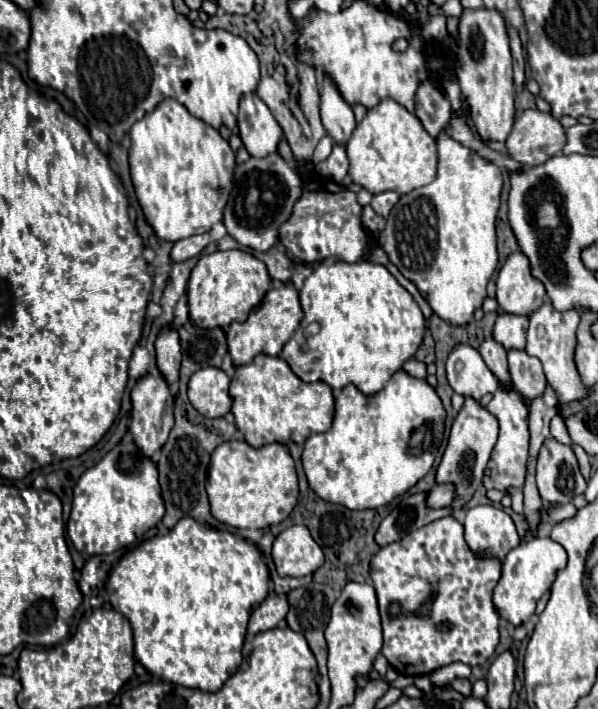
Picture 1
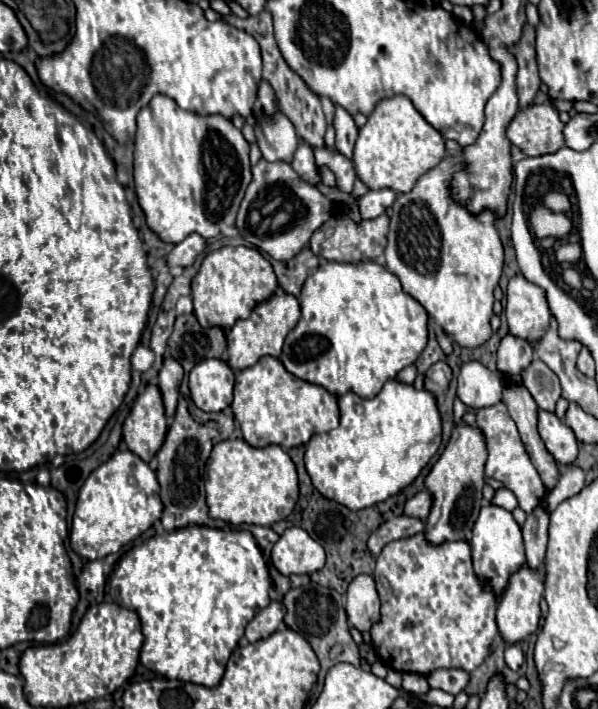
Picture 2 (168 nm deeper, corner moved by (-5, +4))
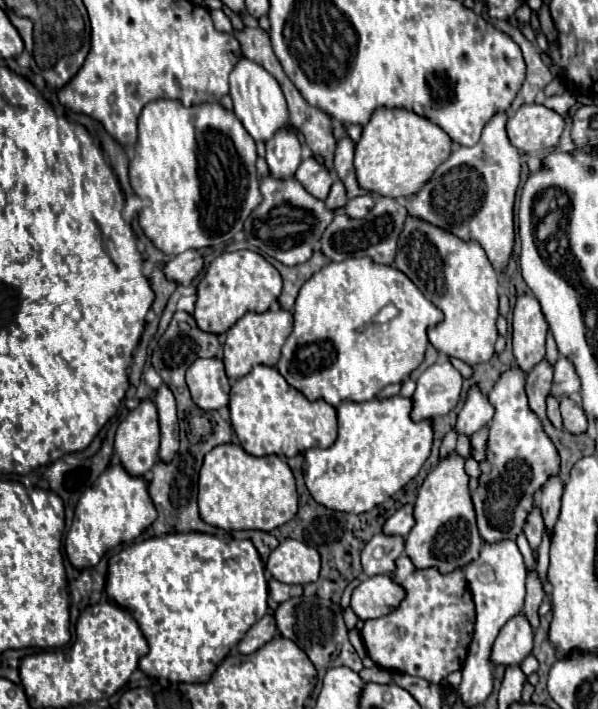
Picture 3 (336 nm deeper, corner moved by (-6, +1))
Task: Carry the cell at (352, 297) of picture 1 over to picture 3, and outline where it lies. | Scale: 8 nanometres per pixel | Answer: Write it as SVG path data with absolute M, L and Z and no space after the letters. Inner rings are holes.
M369 257L327 263L305 281L297 295L293 331L283 345L277 371L309 401L321 397L333 407L343 401L371 401L383 387L401 383L421 365L429 345L427 329L437 323L441 323L441 311L399 269L377 265ZM387 303L395 303L401 315L389 321L381 333L371 319ZM361 325L367 325L365 333L355 331ZM371 331L375 333L371 335Z

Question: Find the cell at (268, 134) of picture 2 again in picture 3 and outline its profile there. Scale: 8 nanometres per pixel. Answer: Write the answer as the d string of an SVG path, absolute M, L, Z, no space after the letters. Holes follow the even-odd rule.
M279 129L269 141L265 141L267 145L267 165L273 177L293 177L297 167L301 165L301 143L299 139L285 131Z

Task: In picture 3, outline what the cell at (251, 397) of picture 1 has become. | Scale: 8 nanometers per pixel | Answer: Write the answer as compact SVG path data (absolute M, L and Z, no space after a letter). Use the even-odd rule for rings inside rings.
M257 365L251 373L237 379L229 399L231 425L239 437L239 445L255 457L279 455L295 457L305 449L327 449L337 439L335 407L323 399L309 401L293 389L275 367Z

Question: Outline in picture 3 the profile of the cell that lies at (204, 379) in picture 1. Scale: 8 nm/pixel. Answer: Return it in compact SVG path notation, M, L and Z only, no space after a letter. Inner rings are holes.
M197 359L187 369L187 387L191 399L203 411L221 409L229 403L229 379L219 359Z

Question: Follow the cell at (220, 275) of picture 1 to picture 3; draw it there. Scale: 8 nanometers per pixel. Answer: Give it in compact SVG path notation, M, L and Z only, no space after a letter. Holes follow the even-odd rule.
M233 251L219 255L205 271L197 287L195 321L201 331L225 333L233 323L237 323L247 311L265 313L281 295L281 275L279 271L255 251Z

